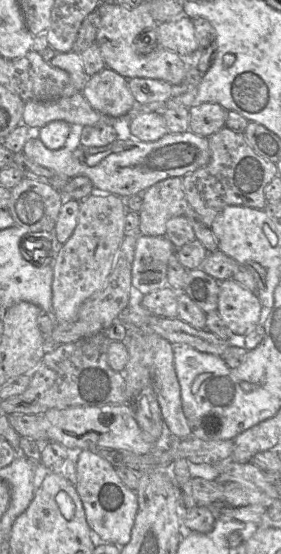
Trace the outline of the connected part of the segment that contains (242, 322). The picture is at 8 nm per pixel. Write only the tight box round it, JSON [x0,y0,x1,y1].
[217,279,262,339]

